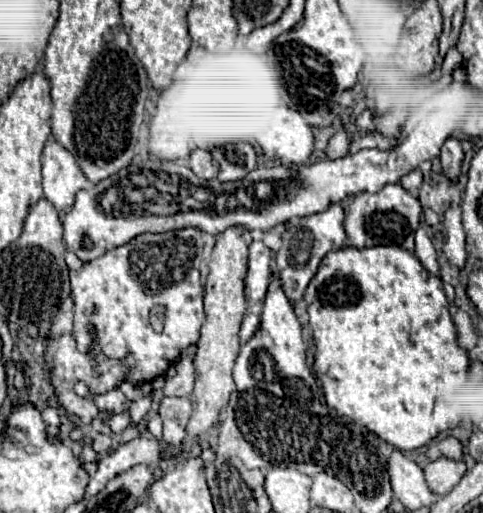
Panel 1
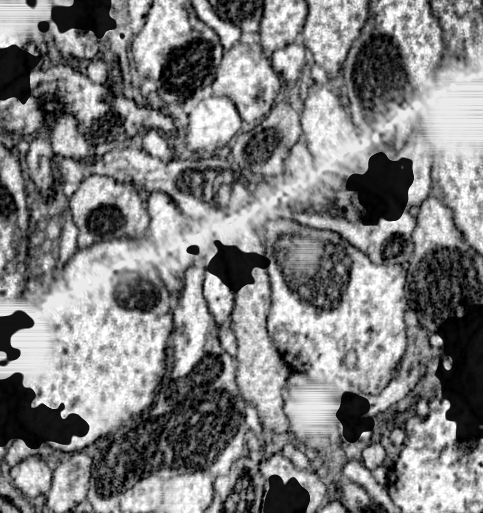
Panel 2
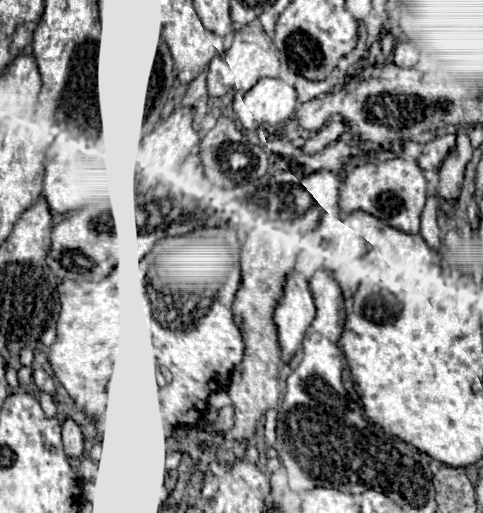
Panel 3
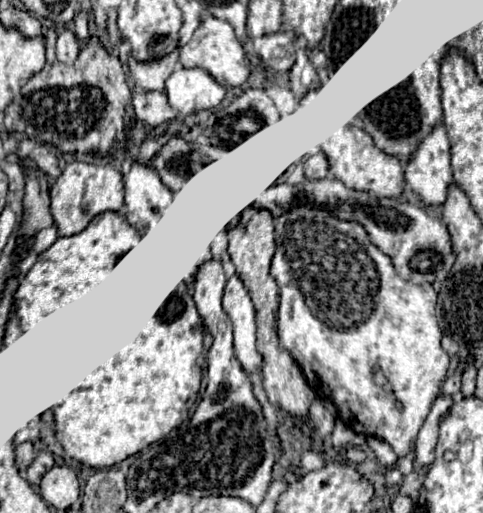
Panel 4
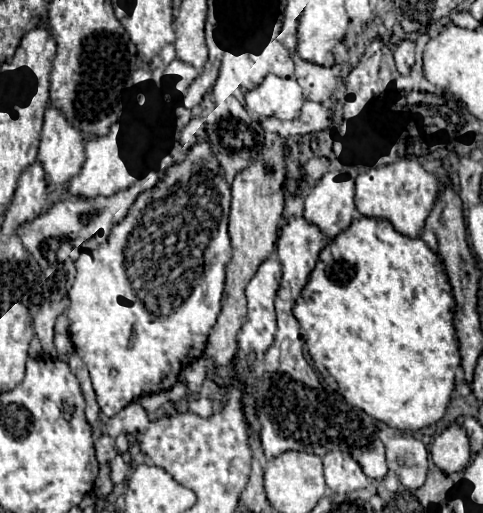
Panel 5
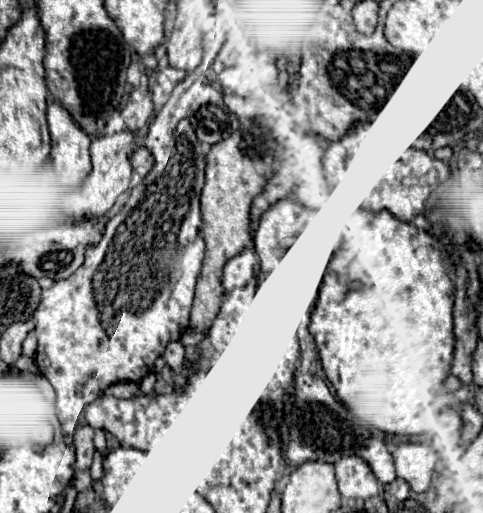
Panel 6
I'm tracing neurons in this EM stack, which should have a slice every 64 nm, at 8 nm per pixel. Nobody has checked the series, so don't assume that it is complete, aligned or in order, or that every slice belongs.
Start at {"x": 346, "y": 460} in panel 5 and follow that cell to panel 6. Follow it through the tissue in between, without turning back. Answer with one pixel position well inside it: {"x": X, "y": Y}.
{"x": 356, "y": 479}

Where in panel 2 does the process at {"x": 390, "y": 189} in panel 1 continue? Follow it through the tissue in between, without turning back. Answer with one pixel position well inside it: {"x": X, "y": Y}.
{"x": 101, "y": 208}

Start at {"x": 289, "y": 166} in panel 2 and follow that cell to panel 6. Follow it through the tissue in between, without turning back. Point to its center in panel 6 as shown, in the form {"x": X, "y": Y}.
{"x": 141, "y": 161}

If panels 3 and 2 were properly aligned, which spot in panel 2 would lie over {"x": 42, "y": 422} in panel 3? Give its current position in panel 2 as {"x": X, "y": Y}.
{"x": 426, "y": 408}

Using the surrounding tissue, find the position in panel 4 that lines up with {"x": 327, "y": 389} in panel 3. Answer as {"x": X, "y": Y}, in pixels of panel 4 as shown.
{"x": 219, "y": 390}

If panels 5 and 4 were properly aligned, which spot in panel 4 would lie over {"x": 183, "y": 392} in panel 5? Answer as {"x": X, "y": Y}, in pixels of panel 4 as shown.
{"x": 335, "y": 433}

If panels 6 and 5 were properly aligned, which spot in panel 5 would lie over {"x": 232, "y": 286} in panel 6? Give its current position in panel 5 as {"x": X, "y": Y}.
{"x": 255, "y": 300}

